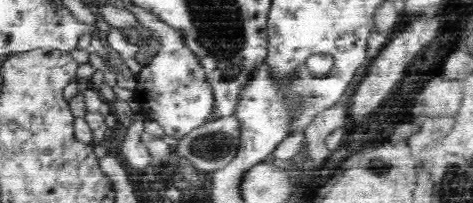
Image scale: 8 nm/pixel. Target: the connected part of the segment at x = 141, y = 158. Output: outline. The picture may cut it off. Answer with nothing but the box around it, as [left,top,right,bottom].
[122,115,152,167]

